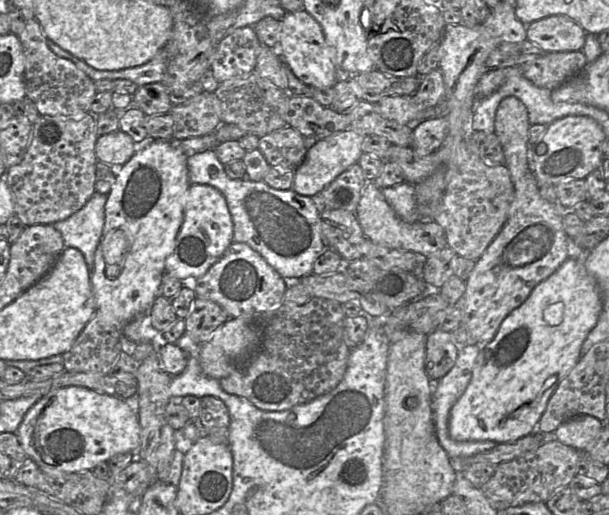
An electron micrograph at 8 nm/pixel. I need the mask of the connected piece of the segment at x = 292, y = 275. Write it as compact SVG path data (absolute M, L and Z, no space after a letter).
M206 150L189 156L187 167L190 184L210 185L224 195L233 221L233 242L245 243L250 246L286 281L298 281L313 273L313 264L326 246L321 238L319 210L312 197L302 196L293 189L274 189L263 180L256 182L246 177L242 180L233 180L227 176L224 164L217 158L215 150Z

